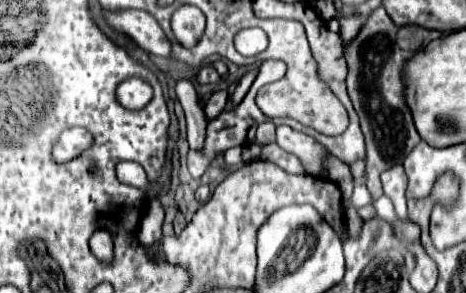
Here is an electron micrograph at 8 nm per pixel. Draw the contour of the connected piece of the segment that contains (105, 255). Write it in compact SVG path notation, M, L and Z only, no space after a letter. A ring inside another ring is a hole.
M95 231L93 237L89 239L89 245L91 245L91 251L97 259L101 259L103 262L110 262L113 259L113 239L107 231Z

